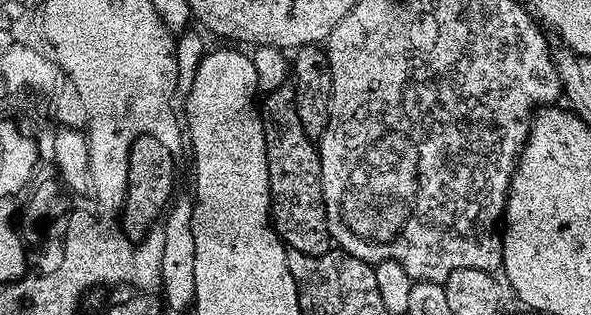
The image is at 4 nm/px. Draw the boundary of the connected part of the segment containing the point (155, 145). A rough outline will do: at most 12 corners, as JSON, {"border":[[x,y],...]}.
{"border":[[131,145],[123,233],[138,244],[175,190],[172,147]]}

